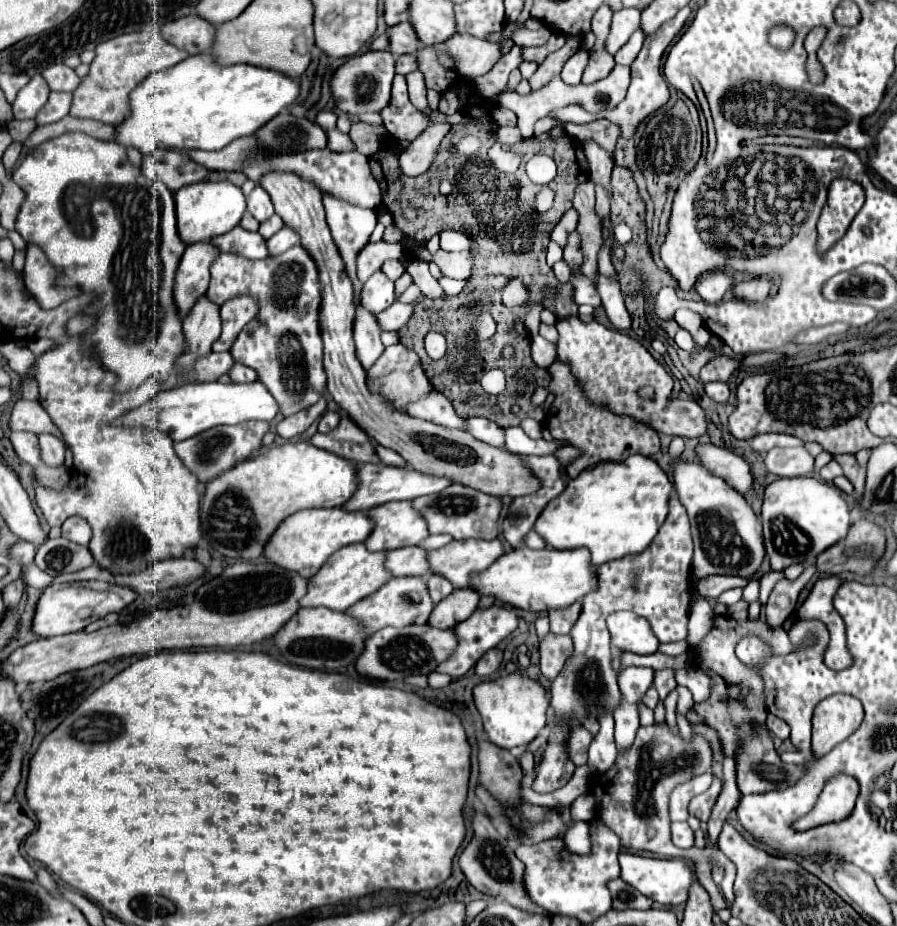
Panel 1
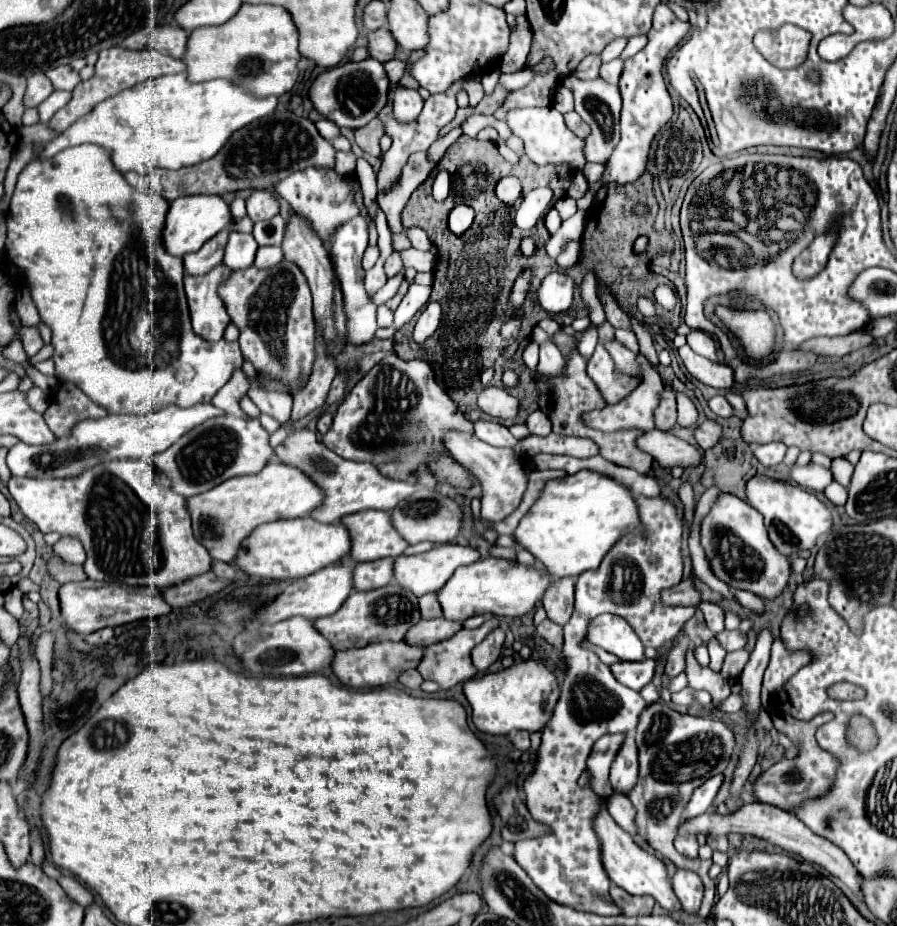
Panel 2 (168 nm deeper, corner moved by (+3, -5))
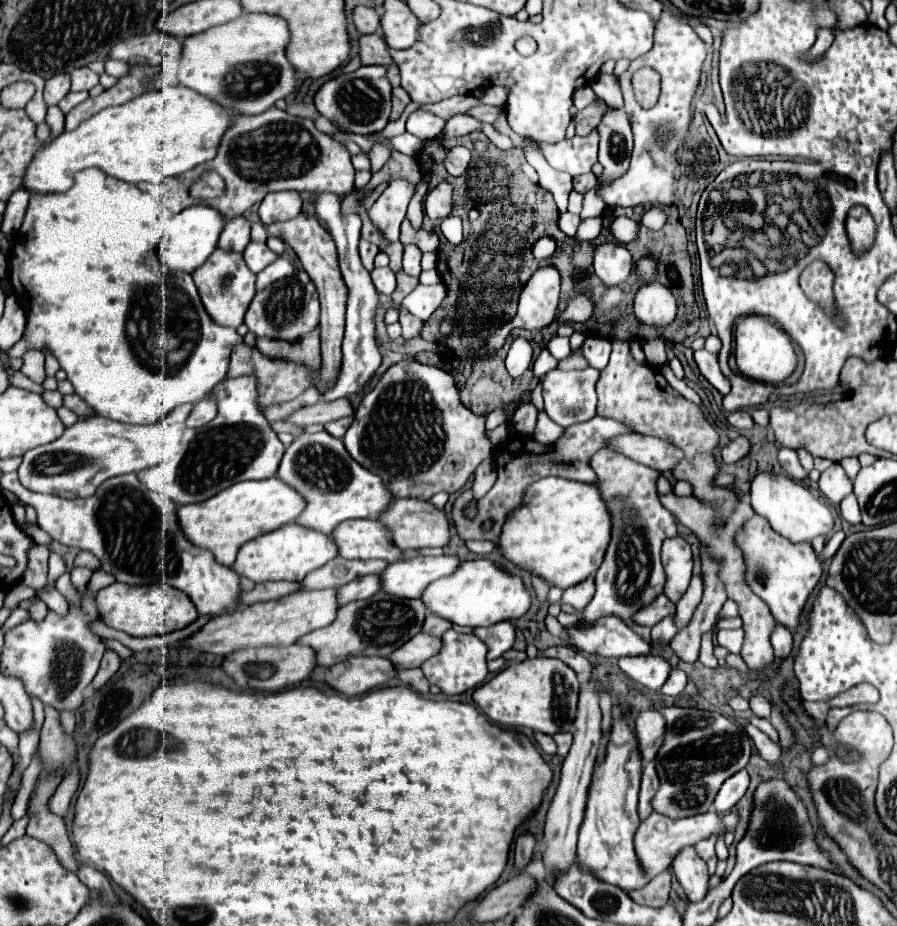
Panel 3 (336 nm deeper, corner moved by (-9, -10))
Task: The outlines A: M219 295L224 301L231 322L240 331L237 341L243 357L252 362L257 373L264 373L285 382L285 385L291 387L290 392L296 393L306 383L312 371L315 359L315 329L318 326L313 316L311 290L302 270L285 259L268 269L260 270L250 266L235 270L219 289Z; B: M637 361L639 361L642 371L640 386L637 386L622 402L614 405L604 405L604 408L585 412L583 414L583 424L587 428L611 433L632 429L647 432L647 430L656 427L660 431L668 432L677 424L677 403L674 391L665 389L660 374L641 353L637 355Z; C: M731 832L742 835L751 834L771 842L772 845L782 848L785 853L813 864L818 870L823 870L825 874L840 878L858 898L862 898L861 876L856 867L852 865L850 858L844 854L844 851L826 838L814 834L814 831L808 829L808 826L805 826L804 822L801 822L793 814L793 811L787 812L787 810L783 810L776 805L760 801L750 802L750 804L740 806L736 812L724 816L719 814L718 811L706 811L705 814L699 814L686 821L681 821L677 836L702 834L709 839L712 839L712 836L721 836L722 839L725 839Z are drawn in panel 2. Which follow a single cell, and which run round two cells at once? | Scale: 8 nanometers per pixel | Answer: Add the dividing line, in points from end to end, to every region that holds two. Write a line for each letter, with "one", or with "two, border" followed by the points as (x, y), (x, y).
A: one
B: two, border (665, 389), (658, 394), (658, 400), (652, 411), (652, 420), (655, 426)
C: one

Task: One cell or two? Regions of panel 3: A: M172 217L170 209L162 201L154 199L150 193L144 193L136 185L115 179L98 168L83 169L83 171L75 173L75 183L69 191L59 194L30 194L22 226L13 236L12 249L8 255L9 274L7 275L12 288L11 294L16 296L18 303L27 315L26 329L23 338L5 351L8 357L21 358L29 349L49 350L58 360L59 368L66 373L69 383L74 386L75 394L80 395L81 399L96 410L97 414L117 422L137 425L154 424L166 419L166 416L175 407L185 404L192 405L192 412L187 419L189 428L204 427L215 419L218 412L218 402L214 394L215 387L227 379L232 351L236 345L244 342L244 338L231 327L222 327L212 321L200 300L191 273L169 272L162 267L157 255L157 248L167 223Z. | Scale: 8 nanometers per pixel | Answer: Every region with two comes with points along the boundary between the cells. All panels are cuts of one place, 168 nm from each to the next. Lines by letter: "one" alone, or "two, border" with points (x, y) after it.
A: one

